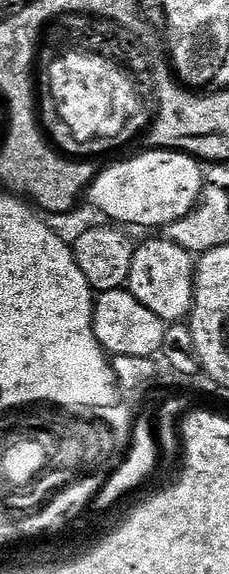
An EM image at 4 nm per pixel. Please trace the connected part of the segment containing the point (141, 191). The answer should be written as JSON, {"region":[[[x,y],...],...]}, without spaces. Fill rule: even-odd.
{"region":[[[143,150],[140,156],[131,156],[120,164],[111,164],[102,169],[95,177],[91,187],[87,189],[86,199],[91,199],[91,204],[103,216],[108,216],[108,221],[119,226],[132,224],[135,228],[166,229],[167,225],[177,222],[188,216],[203,193],[203,174],[205,168],[195,157],[186,152],[173,152],[170,150]]]}

